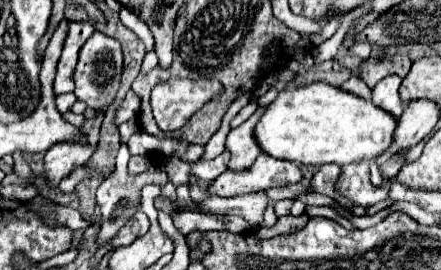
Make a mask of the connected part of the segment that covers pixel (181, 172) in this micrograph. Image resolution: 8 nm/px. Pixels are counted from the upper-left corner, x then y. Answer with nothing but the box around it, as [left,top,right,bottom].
[164,158,190,186]

